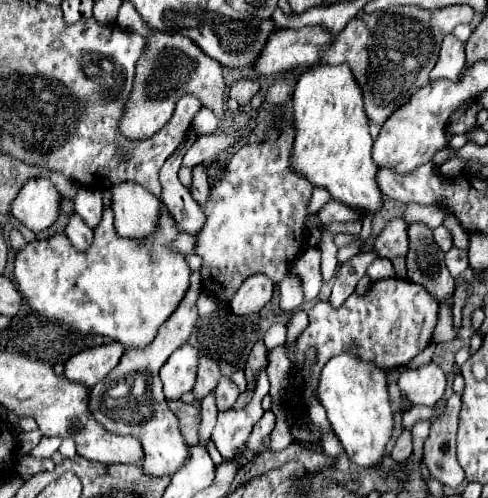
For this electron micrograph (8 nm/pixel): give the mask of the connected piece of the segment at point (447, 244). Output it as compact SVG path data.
M438 226L434 230L434 238L436 238L436 244L440 246L440 250L448 252L452 248L452 236L450 236L450 232L444 226Z

